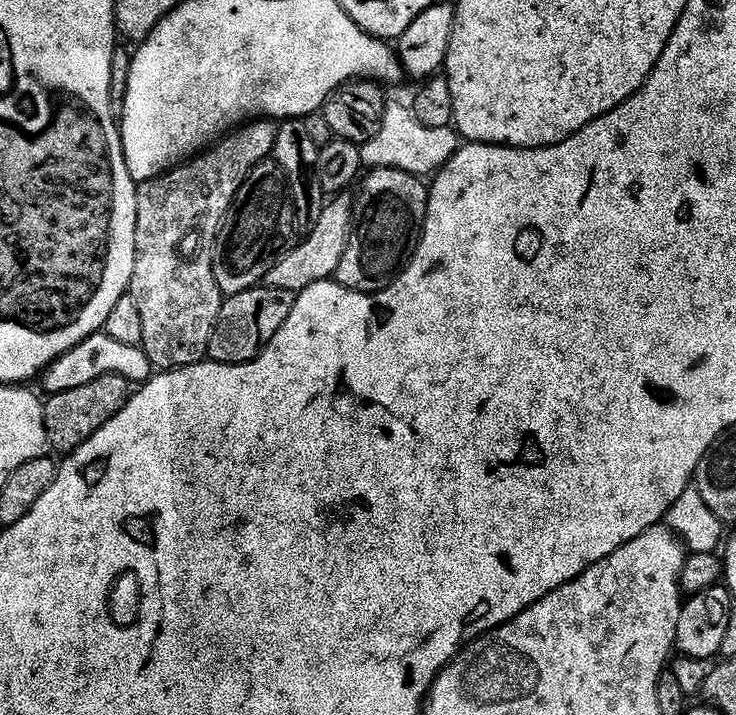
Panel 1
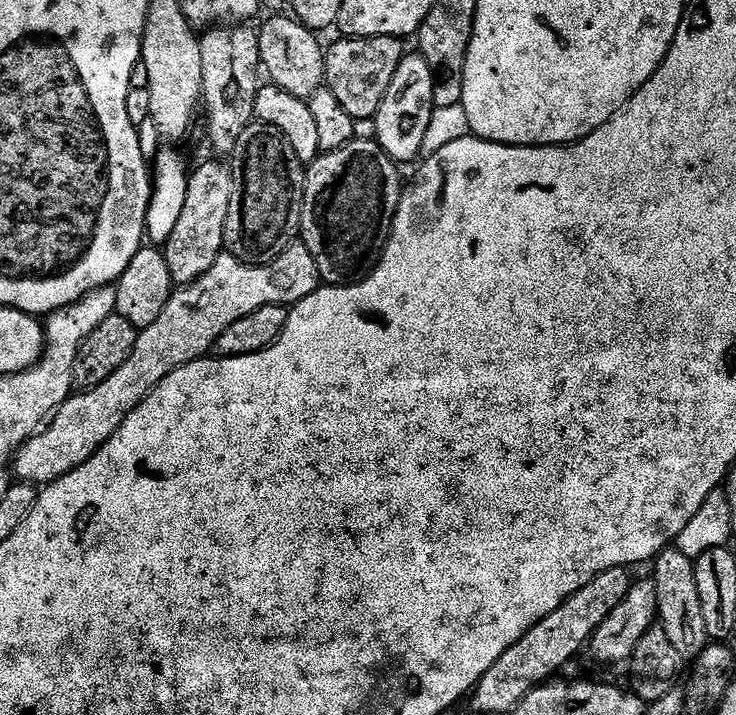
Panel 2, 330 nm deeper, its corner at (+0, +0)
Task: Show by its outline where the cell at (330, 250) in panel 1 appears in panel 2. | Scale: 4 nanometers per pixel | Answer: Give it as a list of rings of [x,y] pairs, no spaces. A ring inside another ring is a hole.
[[[293,242],[278,259],[269,264],[243,264],[238,258],[222,254],[214,262],[214,266],[206,270],[206,274],[202,274],[192,284],[176,290],[172,297],[169,295],[163,301],[158,318],[149,328],[143,329],[137,335],[130,358],[126,358],[126,362],[118,366],[118,370],[114,370],[114,374],[110,374],[110,378],[106,378],[102,386],[80,390],[69,396],[67,402],[56,411],[46,427],[17,450],[14,461],[15,479],[25,484],[47,486],[58,478],[70,474],[75,468],[86,463],[102,445],[107,444],[115,432],[120,431],[122,422],[126,422],[130,413],[171,372],[195,360],[205,359],[215,349],[218,338],[222,338],[222,333],[230,326],[234,326],[238,318],[246,318],[246,314],[254,314],[254,310],[262,306],[297,304],[299,300],[305,300],[307,296],[314,294],[321,284],[318,262],[314,262],[314,254],[306,250],[303,242]]]

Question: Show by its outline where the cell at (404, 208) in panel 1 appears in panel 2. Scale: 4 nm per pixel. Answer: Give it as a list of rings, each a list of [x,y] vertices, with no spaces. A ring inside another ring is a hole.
[[[355,138],[338,150],[317,156],[307,165],[299,239],[306,246],[306,250],[314,254],[314,262],[318,262],[318,274],[325,285],[359,284],[380,265],[388,236],[392,233],[394,214],[406,187],[405,181],[400,181],[400,172],[401,165],[388,157],[375,140]]]

